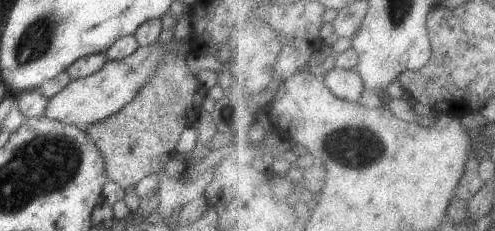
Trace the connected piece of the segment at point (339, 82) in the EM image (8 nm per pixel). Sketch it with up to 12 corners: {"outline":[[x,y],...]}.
{"outline":[[336,66],[325,75],[339,98],[361,102],[366,82],[358,69]]}

